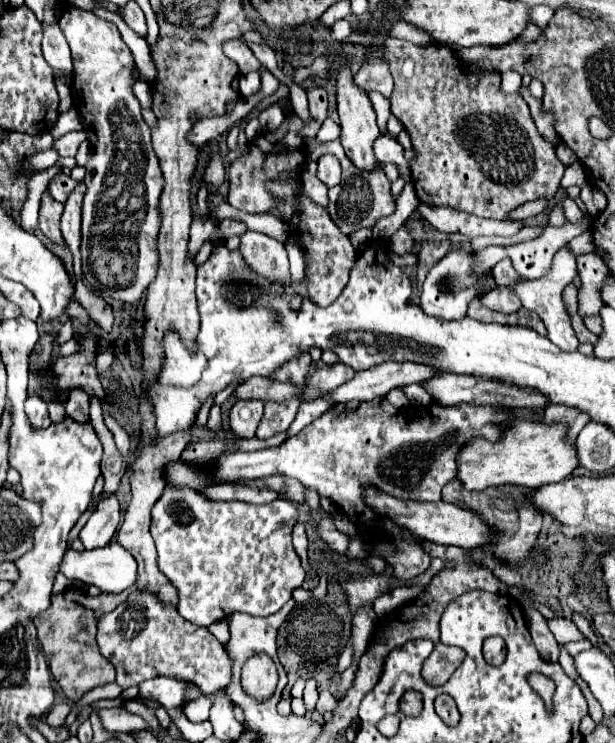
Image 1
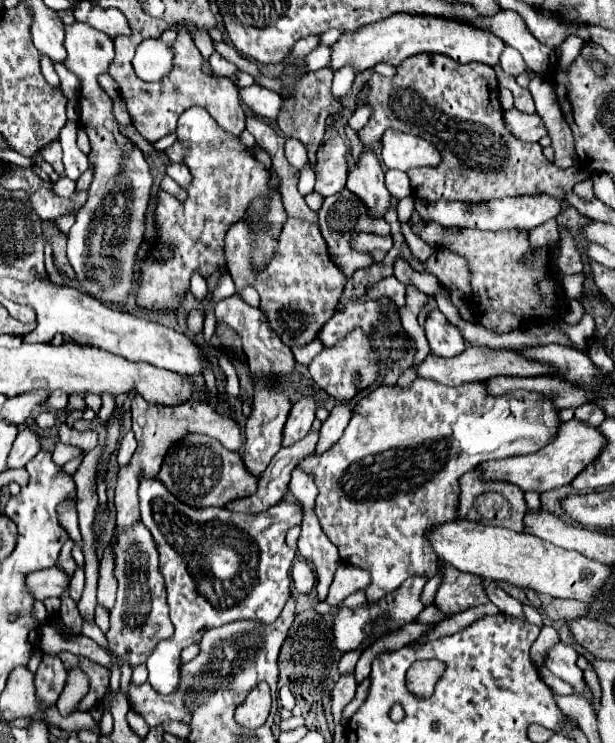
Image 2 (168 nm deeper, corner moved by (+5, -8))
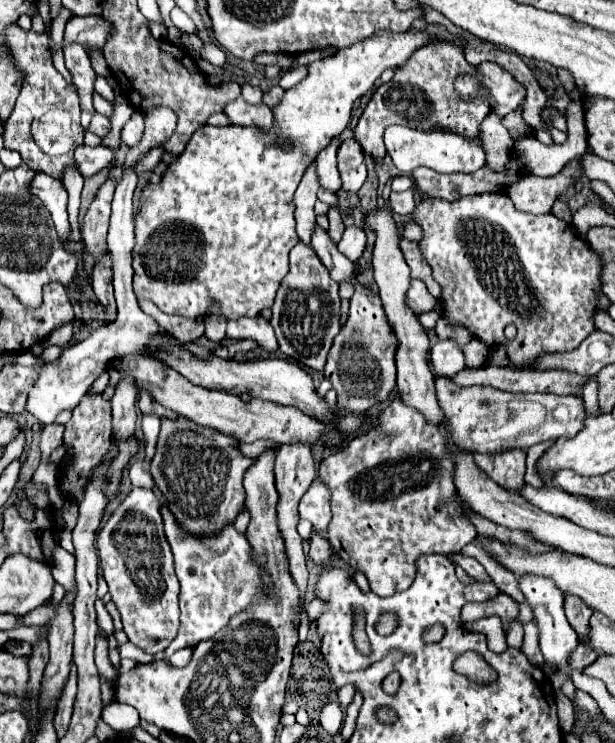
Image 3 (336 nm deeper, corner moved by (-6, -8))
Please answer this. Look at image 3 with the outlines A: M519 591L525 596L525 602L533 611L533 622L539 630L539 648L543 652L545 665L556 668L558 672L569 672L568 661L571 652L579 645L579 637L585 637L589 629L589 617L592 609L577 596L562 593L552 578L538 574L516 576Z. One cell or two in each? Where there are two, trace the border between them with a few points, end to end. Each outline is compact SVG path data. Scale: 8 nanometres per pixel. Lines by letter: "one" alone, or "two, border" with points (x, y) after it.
A: two, border (563, 593), (562, 609), (564, 615), (574, 631), (580, 636)

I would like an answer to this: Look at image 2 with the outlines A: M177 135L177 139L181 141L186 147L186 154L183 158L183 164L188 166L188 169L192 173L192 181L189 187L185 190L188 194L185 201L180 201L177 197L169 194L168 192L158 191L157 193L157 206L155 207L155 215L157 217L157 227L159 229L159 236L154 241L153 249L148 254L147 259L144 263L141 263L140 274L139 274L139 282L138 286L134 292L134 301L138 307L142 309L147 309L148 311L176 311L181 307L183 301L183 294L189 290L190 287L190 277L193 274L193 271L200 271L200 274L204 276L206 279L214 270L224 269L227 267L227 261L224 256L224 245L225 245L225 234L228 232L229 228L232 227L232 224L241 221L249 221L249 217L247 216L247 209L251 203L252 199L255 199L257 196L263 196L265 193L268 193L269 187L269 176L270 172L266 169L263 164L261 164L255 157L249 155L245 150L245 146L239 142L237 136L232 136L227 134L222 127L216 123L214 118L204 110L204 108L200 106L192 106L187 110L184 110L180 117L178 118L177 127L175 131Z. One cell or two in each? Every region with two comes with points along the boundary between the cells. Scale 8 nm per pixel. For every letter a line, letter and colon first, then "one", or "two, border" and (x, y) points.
A: one

